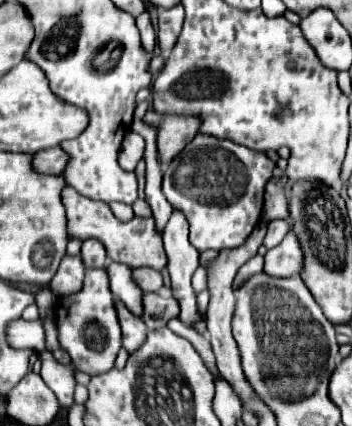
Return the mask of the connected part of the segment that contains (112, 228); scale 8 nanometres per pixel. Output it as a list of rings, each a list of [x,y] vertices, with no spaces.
[[[65,186],[65,190],[61,192],[61,202],[65,206],[67,234],[71,240],[73,238],[77,238],[77,240],[97,238],[97,240],[101,240],[101,244],[105,246],[105,250],[113,262],[121,262],[131,268],[149,266],[153,270],[161,270],[167,264],[161,236],[155,232],[153,218],[133,218],[129,222],[121,222],[119,218],[115,218],[115,214],[111,212],[111,208],[105,202],[93,202],[89,198],[77,194],[71,186]]]

